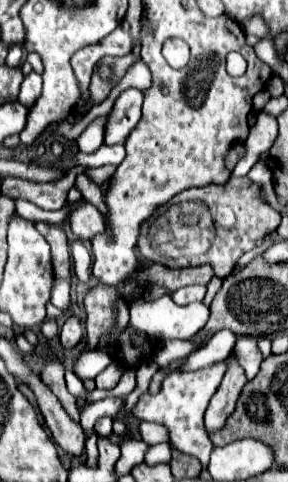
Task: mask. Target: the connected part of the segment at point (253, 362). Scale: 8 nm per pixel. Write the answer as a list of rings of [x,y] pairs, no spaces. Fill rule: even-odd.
[[[252,336],[238,337],[232,353],[234,353],[238,365],[244,369],[248,381],[252,381],[260,369],[262,359],[264,359],[258,348],[257,338]]]

